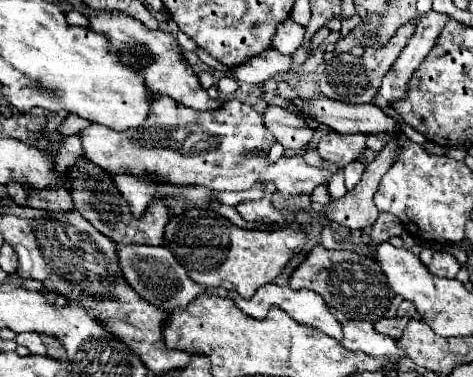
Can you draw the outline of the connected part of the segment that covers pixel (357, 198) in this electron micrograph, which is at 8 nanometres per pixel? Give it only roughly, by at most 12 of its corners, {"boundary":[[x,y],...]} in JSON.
{"boundary":[[390,140],[366,164],[360,182],[324,212],[346,228],[378,218],[374,192],[392,166],[398,144]]}

